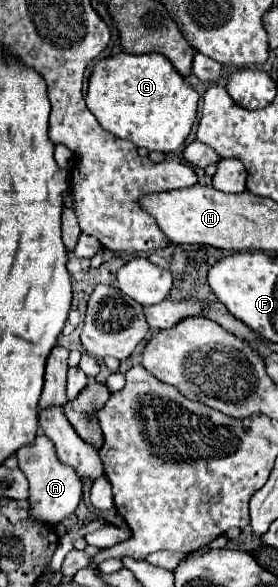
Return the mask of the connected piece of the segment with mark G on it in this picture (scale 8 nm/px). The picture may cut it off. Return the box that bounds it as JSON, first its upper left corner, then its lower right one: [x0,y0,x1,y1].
[85,52,199,152]

